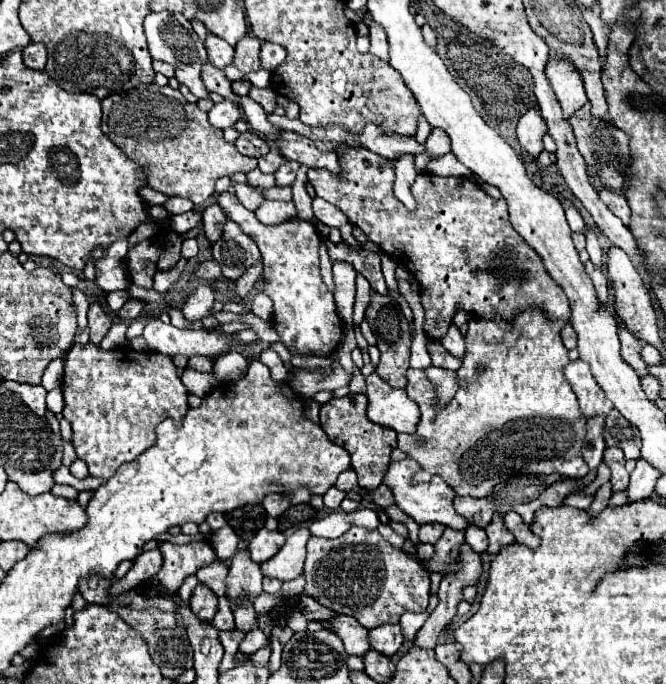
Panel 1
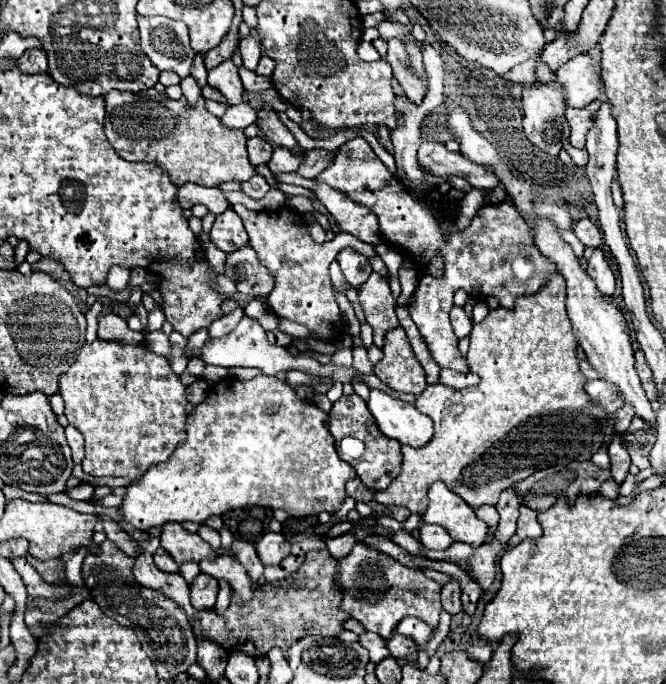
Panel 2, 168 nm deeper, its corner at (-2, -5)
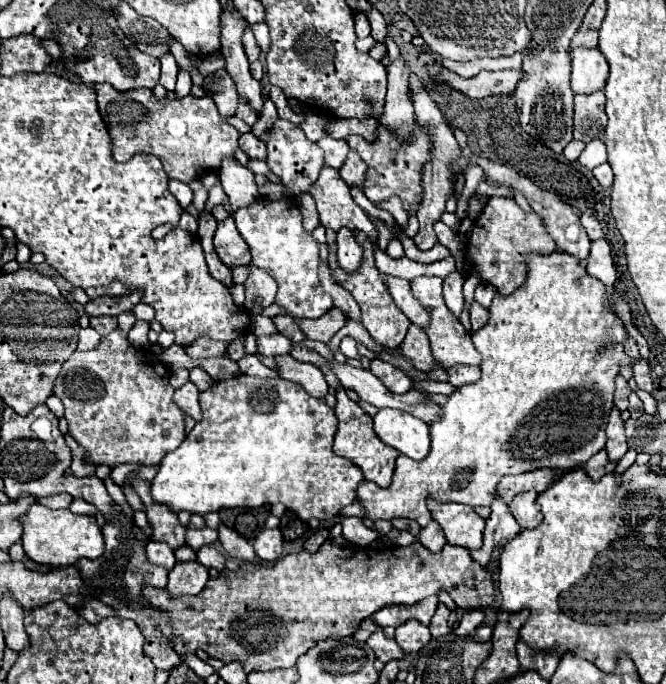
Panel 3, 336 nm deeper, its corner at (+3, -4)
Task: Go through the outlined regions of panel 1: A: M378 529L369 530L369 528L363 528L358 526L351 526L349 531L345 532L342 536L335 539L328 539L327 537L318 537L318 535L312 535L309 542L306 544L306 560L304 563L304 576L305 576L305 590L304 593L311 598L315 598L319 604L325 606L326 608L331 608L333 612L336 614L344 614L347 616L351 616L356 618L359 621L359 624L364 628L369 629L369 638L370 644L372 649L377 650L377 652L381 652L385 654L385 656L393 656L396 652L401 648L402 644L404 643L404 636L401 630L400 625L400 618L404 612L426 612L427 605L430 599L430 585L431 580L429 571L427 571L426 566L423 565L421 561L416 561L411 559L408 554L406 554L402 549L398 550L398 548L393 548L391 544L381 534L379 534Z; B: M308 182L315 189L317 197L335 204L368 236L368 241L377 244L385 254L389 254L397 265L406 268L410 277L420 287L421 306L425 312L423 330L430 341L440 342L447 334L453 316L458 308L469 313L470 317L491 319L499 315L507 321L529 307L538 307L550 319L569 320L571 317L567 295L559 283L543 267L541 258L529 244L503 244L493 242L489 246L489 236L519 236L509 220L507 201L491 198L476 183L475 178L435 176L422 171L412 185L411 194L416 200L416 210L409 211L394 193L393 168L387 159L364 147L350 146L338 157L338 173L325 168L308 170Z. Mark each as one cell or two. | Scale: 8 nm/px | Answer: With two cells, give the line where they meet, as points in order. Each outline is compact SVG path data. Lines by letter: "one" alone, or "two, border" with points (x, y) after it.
A: two, border (397, 624), (385, 623), (369, 630)
B: one

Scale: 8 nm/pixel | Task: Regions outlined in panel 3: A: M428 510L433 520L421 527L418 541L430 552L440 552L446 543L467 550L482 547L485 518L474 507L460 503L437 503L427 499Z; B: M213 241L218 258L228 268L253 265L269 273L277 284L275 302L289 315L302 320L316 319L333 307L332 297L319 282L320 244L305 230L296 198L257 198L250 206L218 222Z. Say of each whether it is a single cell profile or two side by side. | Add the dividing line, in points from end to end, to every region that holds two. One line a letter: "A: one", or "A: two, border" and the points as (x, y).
A: two, border (433, 518), (441, 527), (447, 542)
B: two, border (233, 215), (235, 227), (249, 249), (251, 264)

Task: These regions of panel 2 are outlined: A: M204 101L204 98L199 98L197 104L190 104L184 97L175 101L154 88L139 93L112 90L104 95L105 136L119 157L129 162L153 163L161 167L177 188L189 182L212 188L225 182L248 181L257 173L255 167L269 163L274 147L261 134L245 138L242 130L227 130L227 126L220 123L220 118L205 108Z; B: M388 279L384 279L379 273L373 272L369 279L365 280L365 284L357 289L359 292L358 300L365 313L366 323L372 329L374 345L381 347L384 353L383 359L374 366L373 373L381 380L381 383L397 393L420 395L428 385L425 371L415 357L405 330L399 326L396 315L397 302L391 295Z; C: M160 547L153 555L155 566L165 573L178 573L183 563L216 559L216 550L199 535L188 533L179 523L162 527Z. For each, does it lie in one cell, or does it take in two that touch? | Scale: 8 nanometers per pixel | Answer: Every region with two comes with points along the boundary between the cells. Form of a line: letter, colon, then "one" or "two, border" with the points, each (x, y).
A: two, border (246, 138), (245, 150), (248, 160), (254, 168)
B: two, border (398, 326), (391, 327), (384, 334), (382, 347)
C: two, border (160, 547), (171, 556), (179, 566)

